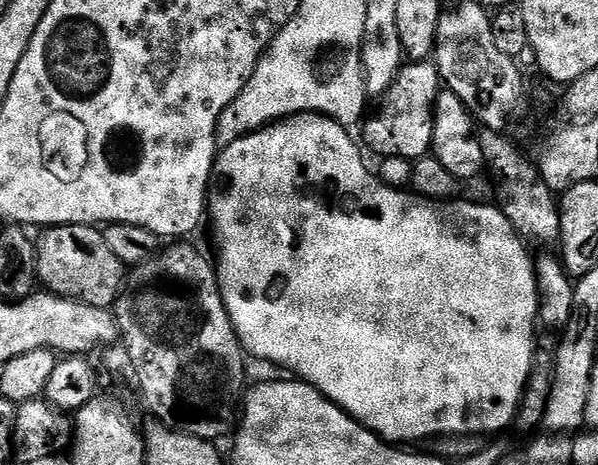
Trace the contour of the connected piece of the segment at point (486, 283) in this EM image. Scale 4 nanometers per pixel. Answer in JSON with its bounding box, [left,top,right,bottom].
[207,113,539,447]

